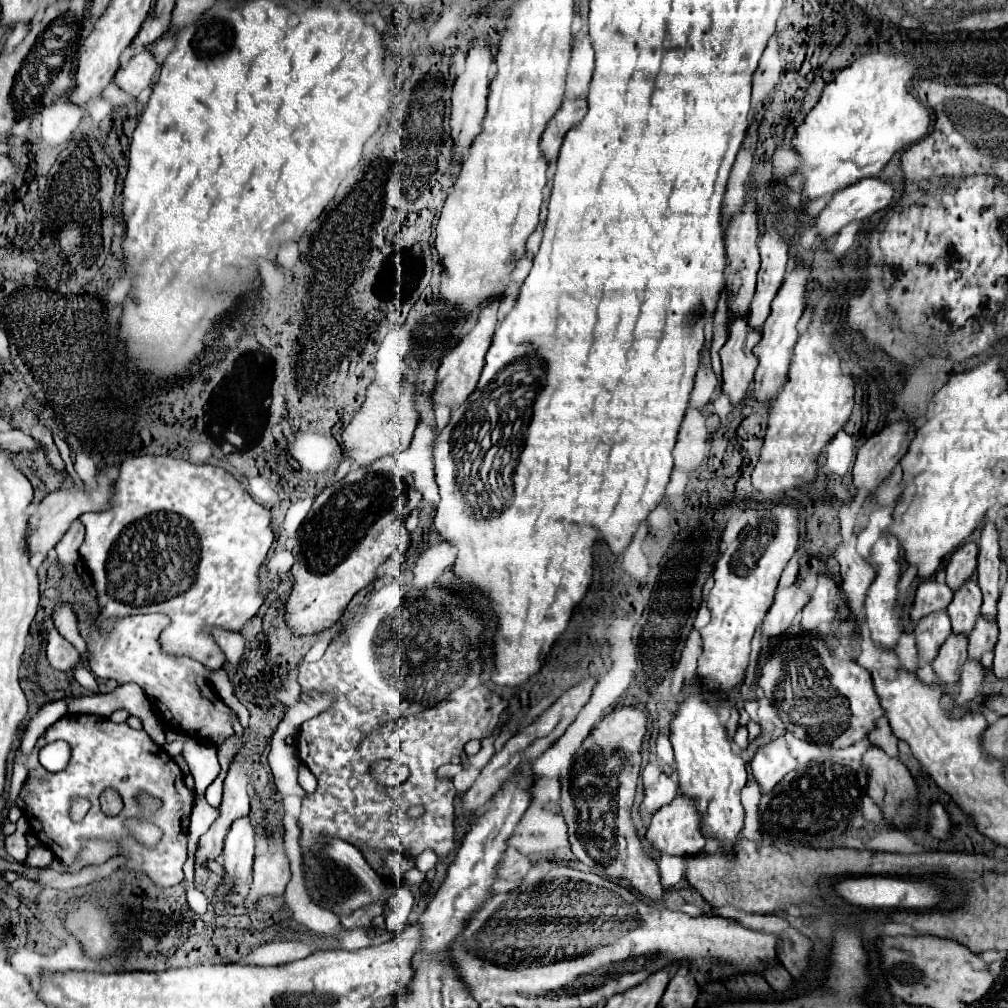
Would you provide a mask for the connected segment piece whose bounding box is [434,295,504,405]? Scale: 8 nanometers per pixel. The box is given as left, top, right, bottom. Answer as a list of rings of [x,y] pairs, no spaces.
[[[502,295],[492,297],[490,303],[480,309],[480,315],[478,315],[478,321],[476,321],[474,329],[442,359],[442,363],[438,367],[438,383],[436,383],[436,393],[434,393],[434,401],[438,405],[460,403],[476,389],[478,377],[480,377],[482,367],[484,367],[484,355],[486,355],[486,351],[492,343],[492,335],[494,335],[494,329],[496,329],[496,323],[498,323],[498,307],[500,307],[502,299],[504,299]]]

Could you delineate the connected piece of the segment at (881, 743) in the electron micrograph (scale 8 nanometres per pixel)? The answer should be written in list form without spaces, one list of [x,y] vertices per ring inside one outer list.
[[[880,717],[880,719],[876,721],[876,727],[868,733],[868,741],[870,741],[872,745],[882,747],[882,749],[884,749],[886,753],[890,753],[890,755],[898,755],[898,749],[896,749],[898,739],[894,737],[894,733],[892,733],[892,729],[890,729],[886,717]]]

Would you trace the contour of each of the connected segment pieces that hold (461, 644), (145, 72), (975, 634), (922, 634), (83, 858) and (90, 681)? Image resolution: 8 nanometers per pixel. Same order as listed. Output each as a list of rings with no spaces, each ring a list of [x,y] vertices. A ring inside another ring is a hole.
[[[408,587],[406,595],[404,595],[404,601],[402,605],[398,607],[396,613],[388,615],[382,619],[382,625],[378,625],[378,617],[376,617],[376,611],[374,609],[368,609],[364,611],[364,615],[350,627],[344,627],[340,631],[340,635],[328,645],[326,653],[322,655],[320,661],[316,663],[302,663],[300,665],[300,685],[302,685],[302,693],[304,691],[310,691],[310,689],[320,689],[320,691],[330,691],[336,695],[334,699],[334,705],[312,717],[310,721],[306,721],[302,727],[300,727],[300,733],[298,733],[298,757],[300,761],[312,771],[312,775],[318,779],[318,787],[314,793],[306,793],[306,797],[302,799],[302,813],[298,817],[298,823],[300,823],[300,831],[302,831],[302,839],[300,839],[300,847],[302,847],[302,853],[304,857],[310,857],[312,851],[316,847],[322,845],[322,839],[324,837],[338,837],[338,839],[344,839],[356,847],[360,847],[362,851],[384,851],[384,853],[400,853],[400,855],[418,855],[422,853],[424,849],[432,849],[438,857],[444,857],[444,855],[450,855],[454,851],[454,797],[456,797],[456,787],[452,783],[452,779],[448,777],[438,777],[436,775],[436,769],[450,763],[452,755],[460,755],[464,745],[470,741],[470,739],[484,739],[488,735],[492,735],[498,719],[500,719],[500,713],[506,709],[506,701],[502,701],[496,693],[492,693],[484,683],[482,683],[482,673],[484,673],[484,661],[482,661],[482,635],[486,631],[486,619],[480,611],[470,611],[470,603],[464,603],[460,599],[450,599],[448,595],[448,589],[428,589],[428,591],[420,591],[420,589],[414,589],[414,587]],[[382,759],[398,759],[400,763],[404,763],[408,769],[410,769],[410,775],[408,779],[398,785],[398,787],[386,787],[382,783],[376,781],[376,777],[372,775],[370,767],[376,763],[376,761],[382,761]],[[410,807],[422,807],[424,813],[416,819],[412,819],[408,815],[408,809]]]
[[[144,51],[140,55],[132,57],[130,61],[122,63],[118,73],[114,75],[114,81],[118,83],[118,87],[124,93],[128,93],[132,97],[138,97],[140,91],[146,89],[152,83],[152,79],[158,73],[158,69],[160,67],[156,65],[154,57],[148,51]]]
[[[978,613],[978,621],[968,635],[968,657],[980,661],[984,651],[994,649],[996,639],[998,639],[998,625],[994,621],[988,621],[982,613]]]
[[[942,609],[942,611],[934,611],[922,617],[916,623],[914,633],[916,633],[916,643],[918,643],[918,665],[922,667],[936,657],[944,639],[952,633],[948,613]]]
[[[90,839],[90,841],[82,843],[82,853],[78,855],[78,861],[74,861],[74,865],[66,867],[66,865],[62,865],[62,861],[54,859],[48,867],[58,873],[78,873],[86,865],[102,865],[104,861],[108,861],[116,853],[118,853],[118,843]]]
[[[76,667],[76,669],[74,669],[74,677],[76,677],[76,681],[78,681],[84,689],[88,689],[88,691],[92,691],[92,693],[98,691],[98,683],[96,683],[94,675],[92,675],[86,667]]]

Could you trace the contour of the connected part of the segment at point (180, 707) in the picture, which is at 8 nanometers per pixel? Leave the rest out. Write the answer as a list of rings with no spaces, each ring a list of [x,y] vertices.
[[[82,613],[80,615],[80,633],[88,645],[88,661],[90,661],[90,671],[96,675],[96,677],[102,677],[102,679],[114,679],[118,681],[120,685],[122,683],[128,683],[128,681],[134,681],[138,683],[144,693],[152,699],[152,703],[156,705],[158,713],[162,715],[164,723],[168,723],[168,727],[176,729],[176,731],[182,731],[190,737],[206,737],[210,739],[212,743],[220,745],[228,735],[232,735],[232,721],[230,721],[230,715],[228,715],[228,705],[224,705],[224,701],[214,693],[212,685],[208,683],[208,669],[194,661],[194,659],[188,659],[188,657],[168,657],[164,655],[164,651],[160,649],[160,643],[158,643],[158,637],[160,637],[160,631],[170,623],[168,617],[164,617],[162,613],[152,613],[152,615],[132,615],[132,617],[126,617],[126,619],[118,619],[118,621],[110,621],[108,627],[110,627],[110,633],[108,635],[102,635],[98,631],[98,627],[94,623],[88,623],[86,621],[86,615]]]

